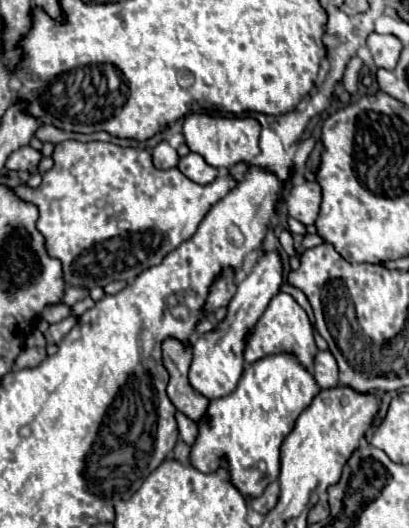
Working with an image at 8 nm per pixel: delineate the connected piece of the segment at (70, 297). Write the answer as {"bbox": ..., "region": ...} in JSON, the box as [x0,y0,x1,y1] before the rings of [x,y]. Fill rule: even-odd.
{"bbox":[63,286,89,306],"region":[[[71,286],[71,288],[65,290],[65,298],[63,298],[63,302],[69,304],[69,306],[73,306],[75,302],[83,300],[87,294],[89,294],[87,288],[83,288],[83,286]]]}

